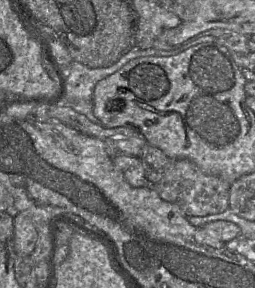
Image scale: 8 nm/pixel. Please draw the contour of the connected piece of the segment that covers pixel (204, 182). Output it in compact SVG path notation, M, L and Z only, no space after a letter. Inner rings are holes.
M172 160L162 179L155 185L149 185L155 189L161 199L176 204L187 217L204 217L210 214L219 214L229 208L230 183L213 175L202 172L189 160Z

